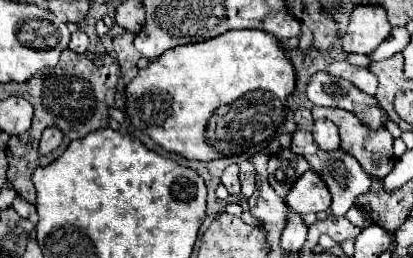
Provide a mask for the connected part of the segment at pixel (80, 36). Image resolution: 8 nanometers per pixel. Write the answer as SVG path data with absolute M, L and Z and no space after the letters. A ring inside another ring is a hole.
M76 31L72 33L72 39L70 39L70 49L76 51L76 53L86 53L88 51L88 45L90 45L90 39L84 31Z

